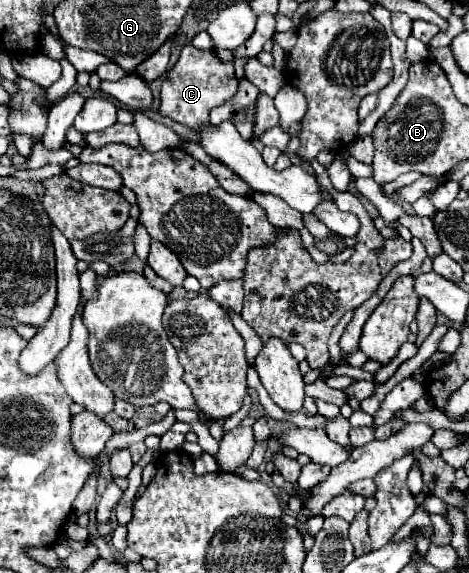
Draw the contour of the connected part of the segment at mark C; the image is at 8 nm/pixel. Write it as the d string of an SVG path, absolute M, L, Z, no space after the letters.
M187 44L181 50L177 64L167 72L161 88L161 116L167 116L191 130L209 122L209 110L215 106L225 104L235 96L239 88L239 80L235 76L233 62L223 62L217 58L213 50L197 50L195 46Z

